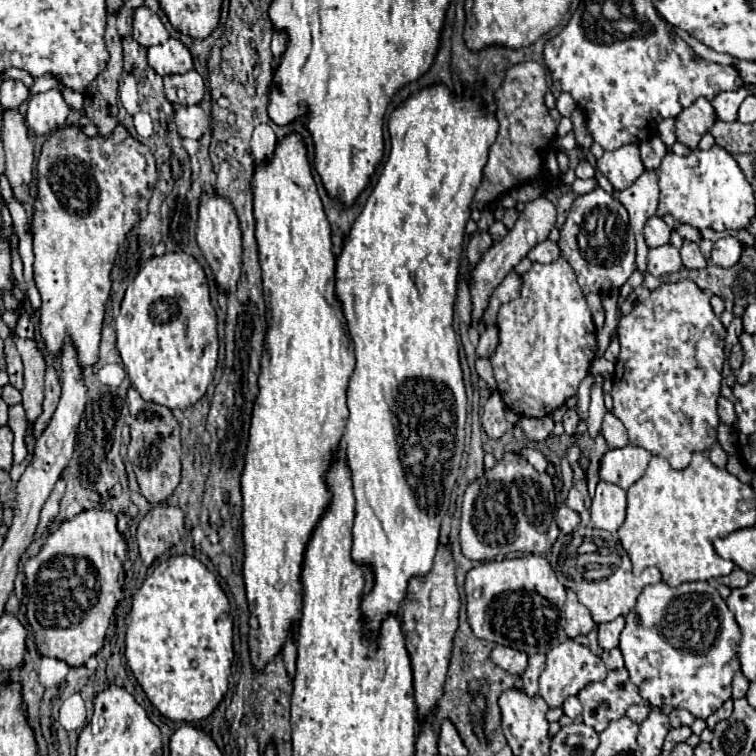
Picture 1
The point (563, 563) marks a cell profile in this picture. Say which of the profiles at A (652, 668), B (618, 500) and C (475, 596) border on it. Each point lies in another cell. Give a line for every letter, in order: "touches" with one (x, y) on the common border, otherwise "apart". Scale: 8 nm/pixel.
A: touches (640, 593)
B: touches (602, 529)
C: touches (557, 578)

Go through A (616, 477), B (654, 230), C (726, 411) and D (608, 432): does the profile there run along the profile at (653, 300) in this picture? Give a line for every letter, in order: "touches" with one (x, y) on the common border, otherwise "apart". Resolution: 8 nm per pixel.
A: touches (642, 448)
B: apart
C: touches (717, 410)
D: touches (622, 424)

